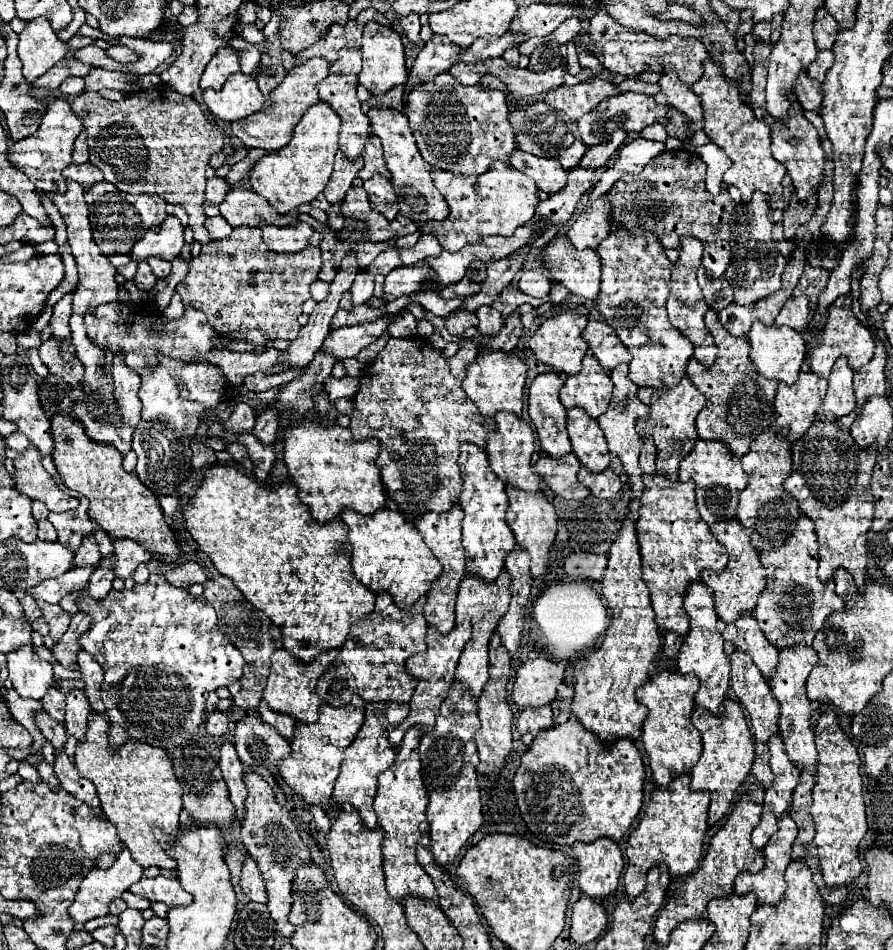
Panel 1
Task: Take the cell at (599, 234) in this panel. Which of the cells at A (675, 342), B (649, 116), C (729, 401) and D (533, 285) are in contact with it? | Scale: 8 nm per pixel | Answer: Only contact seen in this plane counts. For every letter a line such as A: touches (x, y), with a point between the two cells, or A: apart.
A: touches (604, 239)
B: apart
C: apart
D: apart

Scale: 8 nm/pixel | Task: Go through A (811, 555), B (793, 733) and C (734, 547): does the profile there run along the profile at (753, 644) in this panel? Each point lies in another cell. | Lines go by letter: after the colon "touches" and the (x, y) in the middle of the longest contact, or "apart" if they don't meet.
A: touches (763, 632)
B: touches (776, 667)
C: touches (739, 617)

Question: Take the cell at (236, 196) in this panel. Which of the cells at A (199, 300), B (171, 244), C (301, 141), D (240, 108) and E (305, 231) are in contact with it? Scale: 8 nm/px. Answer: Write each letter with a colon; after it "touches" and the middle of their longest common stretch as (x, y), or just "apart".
A: touches (247, 225)
B: apart
C: touches (269, 203)
D: apart
E: touches (278, 225)

